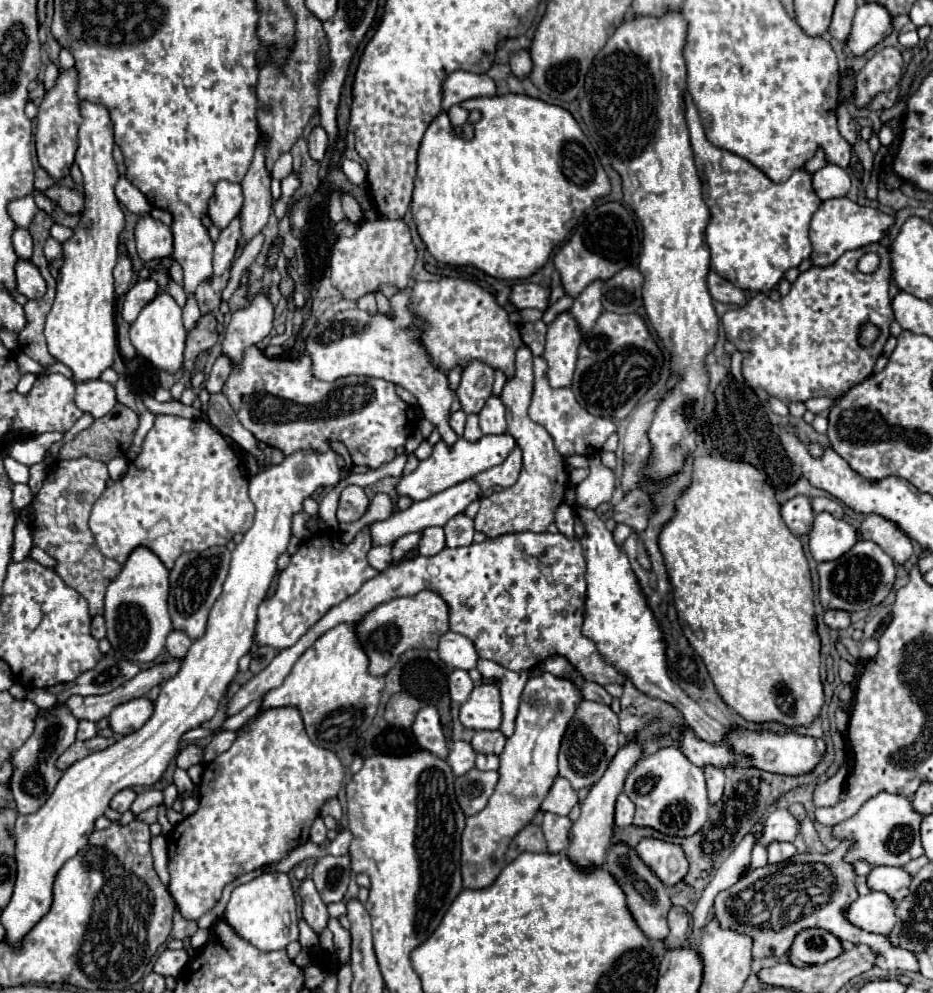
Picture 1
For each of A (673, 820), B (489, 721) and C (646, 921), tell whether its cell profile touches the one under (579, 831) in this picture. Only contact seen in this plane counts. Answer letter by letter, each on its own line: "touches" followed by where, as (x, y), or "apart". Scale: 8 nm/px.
A: touches (630, 771)
B: apart
C: touches (606, 852)

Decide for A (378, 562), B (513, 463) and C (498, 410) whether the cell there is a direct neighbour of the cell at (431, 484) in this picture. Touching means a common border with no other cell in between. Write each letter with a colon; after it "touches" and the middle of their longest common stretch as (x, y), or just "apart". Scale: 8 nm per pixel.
A: apart
B: touches (493, 465)
C: touches (495, 433)

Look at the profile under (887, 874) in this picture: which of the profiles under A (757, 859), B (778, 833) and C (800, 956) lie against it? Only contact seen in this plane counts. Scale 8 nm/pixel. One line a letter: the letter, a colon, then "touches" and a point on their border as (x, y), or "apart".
A: apart
B: apart
C: apart

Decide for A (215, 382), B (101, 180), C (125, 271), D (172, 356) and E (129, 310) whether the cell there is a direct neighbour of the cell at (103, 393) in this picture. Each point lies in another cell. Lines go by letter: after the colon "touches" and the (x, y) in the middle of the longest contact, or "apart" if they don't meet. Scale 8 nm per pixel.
A: apart
B: touches (87, 381)
C: apart
D: apart
E: apart

